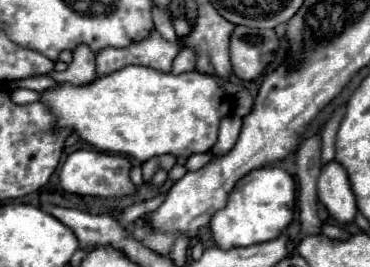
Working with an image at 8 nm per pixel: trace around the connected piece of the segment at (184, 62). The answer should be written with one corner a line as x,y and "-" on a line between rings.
181,48
181,52
177,54
177,58
173,60
173,74
181,74
181,72
189,72
195,70
195,52
191,48

